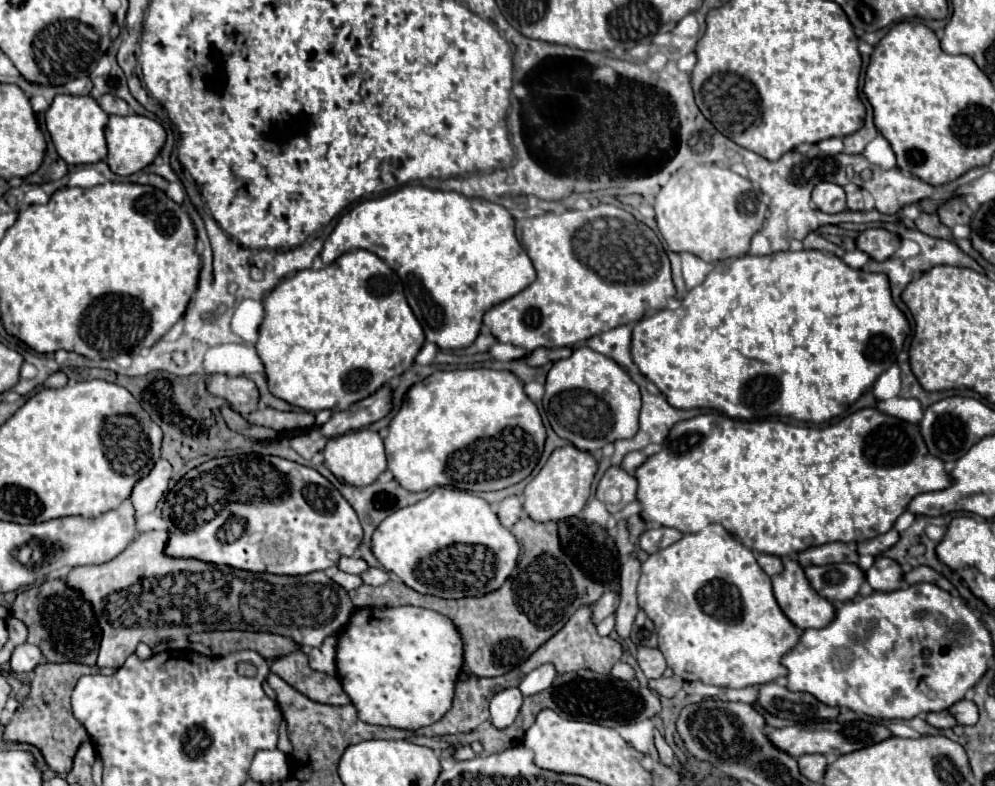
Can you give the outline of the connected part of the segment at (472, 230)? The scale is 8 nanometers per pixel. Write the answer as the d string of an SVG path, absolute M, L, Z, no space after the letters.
M402 186L380 198L360 202L340 218L334 232L324 242L320 258L324 264L332 264L338 256L356 248L374 252L400 276L406 300L418 318L426 340L436 344L440 350L468 348L480 332L484 312L494 304L516 296L536 278L528 254L516 240L514 218L510 212L500 204L484 198L468 198L460 192Z

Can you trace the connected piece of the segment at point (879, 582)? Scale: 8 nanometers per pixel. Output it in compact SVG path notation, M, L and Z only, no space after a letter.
M876 558L874 566L866 572L866 582L876 590L876 592L890 592L902 586L902 570L898 562L890 558Z

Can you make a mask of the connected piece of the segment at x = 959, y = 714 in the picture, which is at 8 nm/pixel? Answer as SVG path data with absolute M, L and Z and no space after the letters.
M970 700L956 702L948 712L956 718L958 724L976 724L978 722L978 708Z

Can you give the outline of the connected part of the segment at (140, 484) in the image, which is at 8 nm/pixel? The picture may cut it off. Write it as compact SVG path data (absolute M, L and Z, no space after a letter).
M160 458L154 464L154 468L150 470L150 474L144 476L144 478L140 478L134 484L130 500L132 500L132 506L136 510L136 516L154 512L156 504L160 502L160 498L170 488L170 478L172 478L172 466L166 460Z

